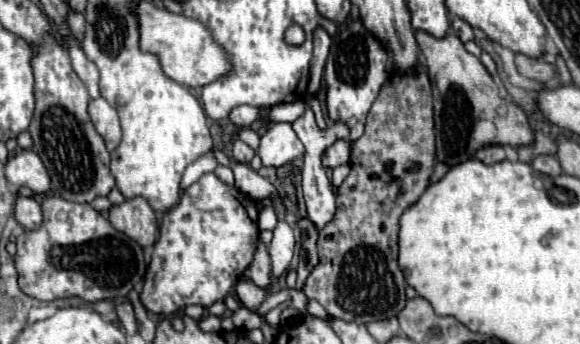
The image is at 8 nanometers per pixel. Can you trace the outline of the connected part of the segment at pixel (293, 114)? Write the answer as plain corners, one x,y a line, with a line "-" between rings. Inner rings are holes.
290,102
290,104
284,104
284,106
274,106
270,108
268,112
268,120
272,122
294,122
300,114
304,112
304,102

